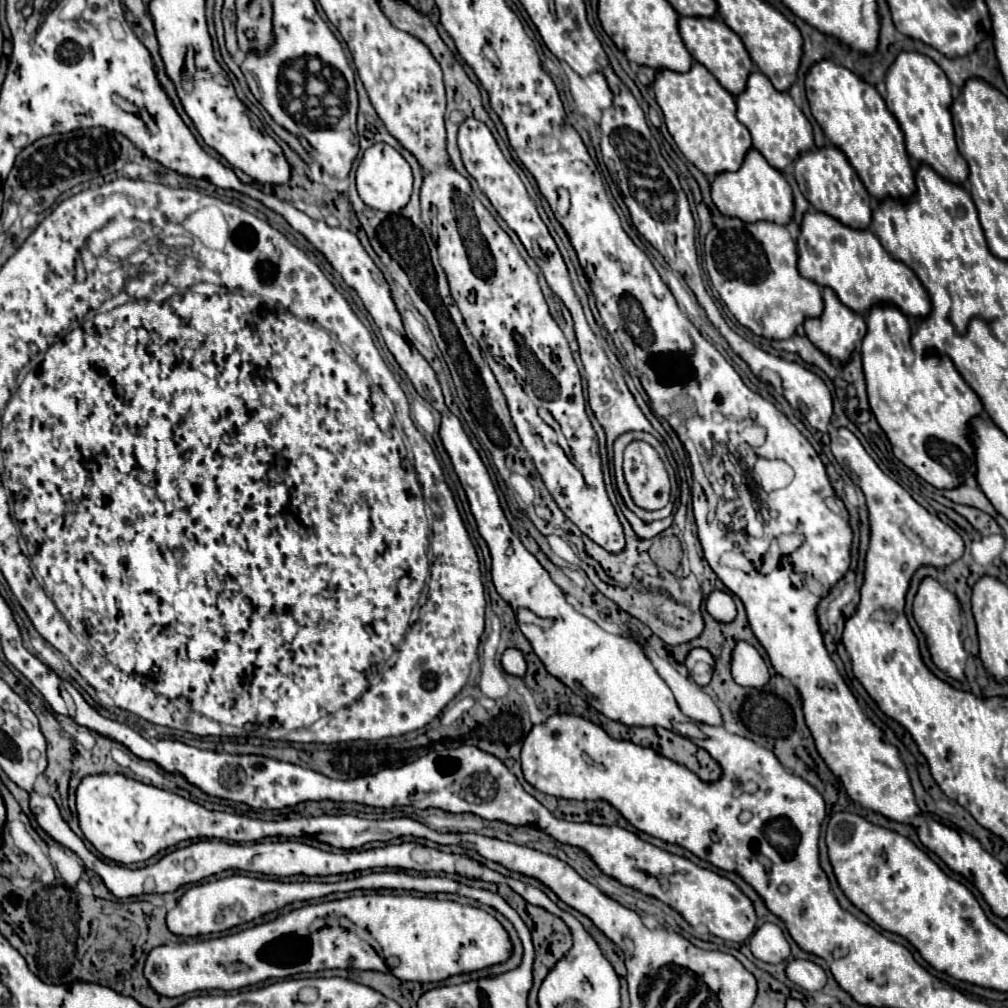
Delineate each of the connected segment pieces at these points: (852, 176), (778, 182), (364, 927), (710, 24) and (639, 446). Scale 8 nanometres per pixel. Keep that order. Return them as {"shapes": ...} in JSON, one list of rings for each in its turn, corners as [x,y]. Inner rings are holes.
{"shapes":[[[[822,147],[798,157],[796,161],[796,181],[802,195],[812,203],[816,211],[822,211],[846,227],[868,229],[872,223],[872,199],[858,179],[856,171],[848,163],[846,155],[836,147]]],[[[750,149],[744,165],[736,173],[720,173],[710,181],[712,201],[726,217],[738,217],[746,223],[772,221],[778,225],[788,225],[794,215],[794,197],[792,189],[782,177],[782,173],[768,165],[768,161],[756,151]]],[[[371,893],[306,905],[234,935],[207,940],[182,938],[180,943],[154,947],[148,953],[144,973],[154,991],[164,997],[208,989],[234,991],[266,979],[322,969],[382,971],[402,981],[428,983],[502,963],[510,957],[510,949],[504,927],[482,909],[410,893]],[[366,937],[372,937],[378,949]],[[390,957],[398,959],[396,967],[386,963]]],[[[682,17],[680,19],[680,35],[690,51],[690,55],[700,61],[716,79],[718,83],[732,95],[738,97],[746,89],[748,75],[754,71],[754,63],[742,43],[742,39],[722,23],[722,19],[706,19],[706,17]]],[[[632,441],[630,447],[626,447],[626,451],[624,451],[624,477],[626,477],[630,497],[638,507],[648,509],[648,511],[656,511],[656,509],[662,509],[668,503],[668,499],[670,499],[670,479],[668,479],[668,473],[664,469],[660,455],[648,443]]]]}

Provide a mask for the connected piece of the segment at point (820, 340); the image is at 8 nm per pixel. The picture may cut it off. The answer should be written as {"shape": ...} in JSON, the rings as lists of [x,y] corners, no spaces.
{"shape":[[[824,287],[822,291],[824,313],[822,317],[804,323],[806,335],[826,357],[848,363],[856,343],[866,335],[866,319],[844,307],[832,289]]]}

